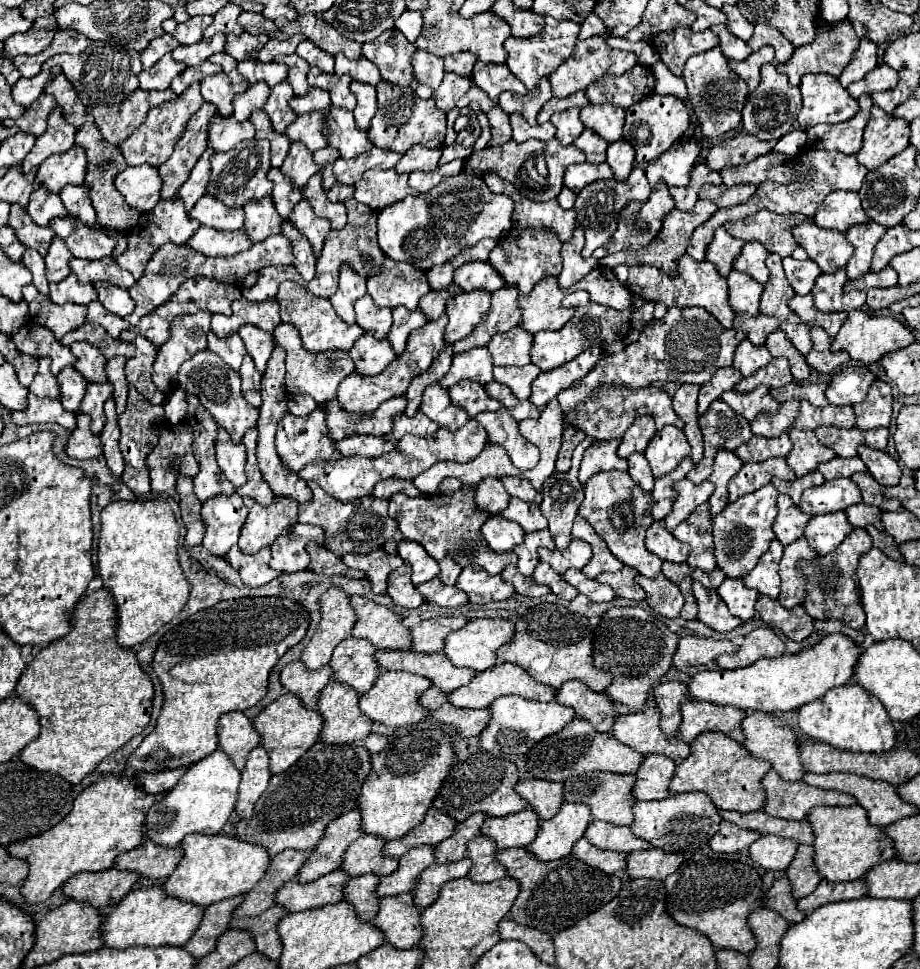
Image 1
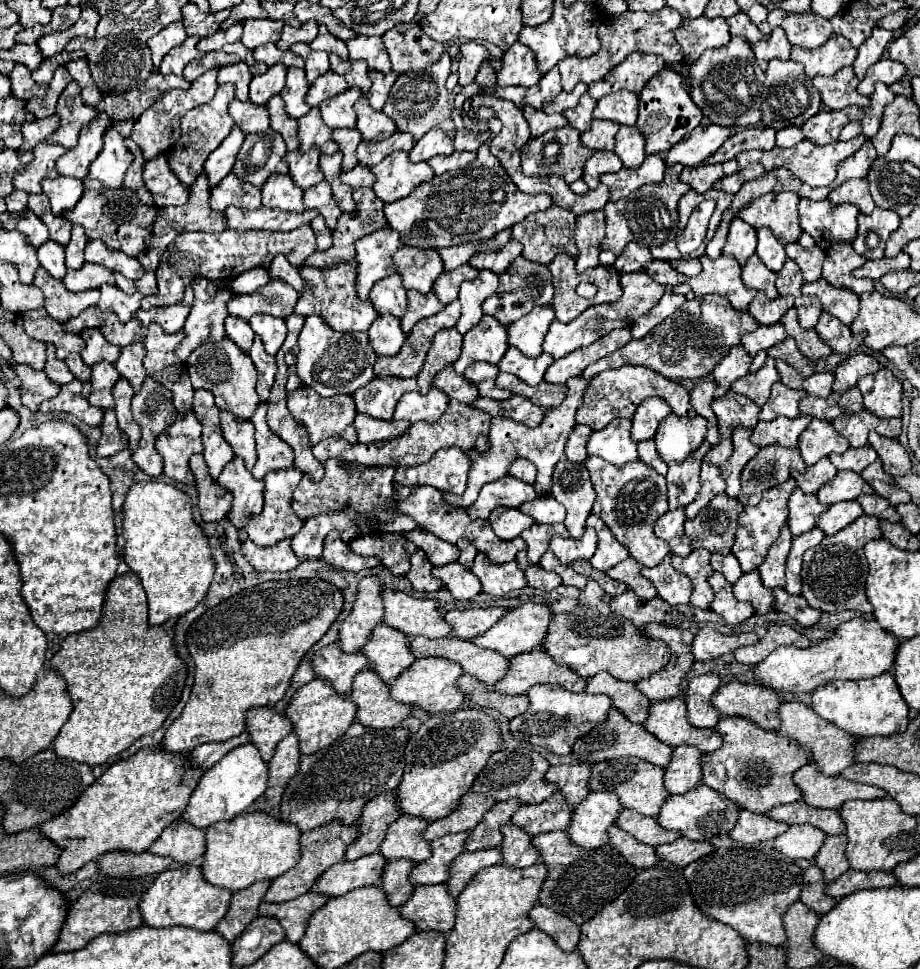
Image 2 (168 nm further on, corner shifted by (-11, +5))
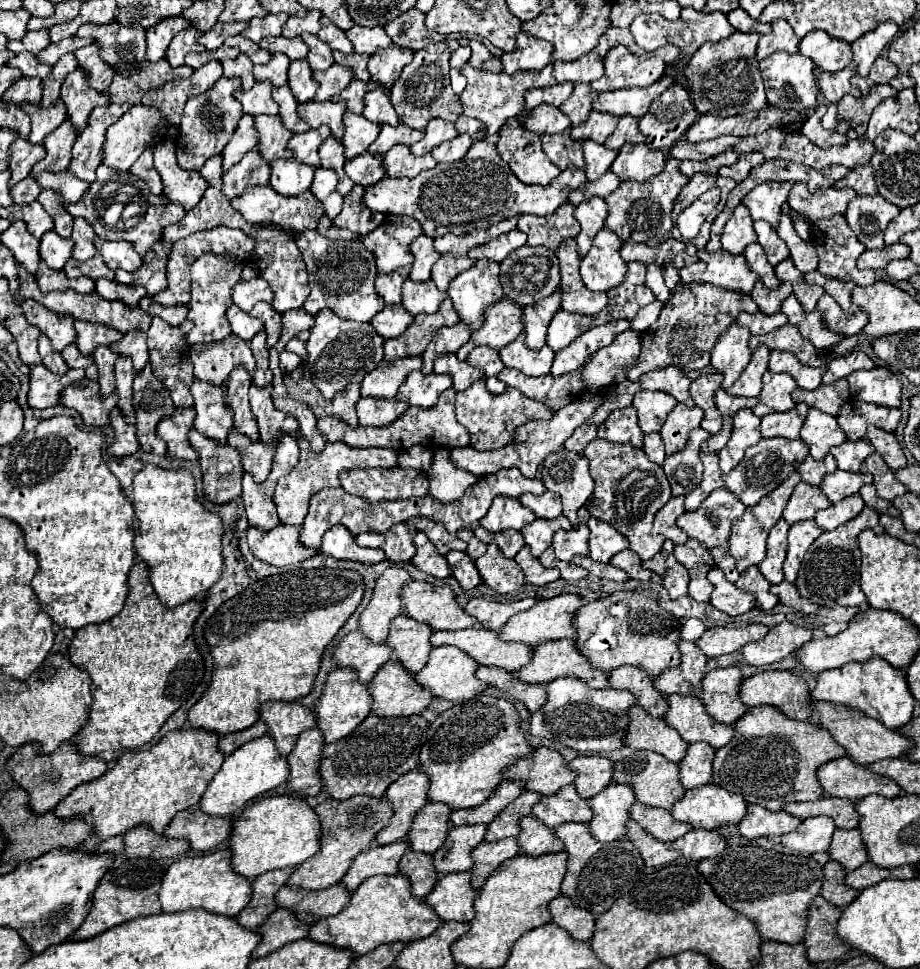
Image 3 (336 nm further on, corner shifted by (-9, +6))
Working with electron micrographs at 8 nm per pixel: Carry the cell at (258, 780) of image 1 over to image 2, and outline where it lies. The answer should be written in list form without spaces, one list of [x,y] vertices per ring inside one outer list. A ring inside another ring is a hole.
[[[290,733],[278,743],[276,753],[268,763],[268,767],[270,767],[270,781],[264,797],[270,807],[276,807],[282,799],[288,781],[300,769],[300,749],[298,749],[298,737],[294,733]]]

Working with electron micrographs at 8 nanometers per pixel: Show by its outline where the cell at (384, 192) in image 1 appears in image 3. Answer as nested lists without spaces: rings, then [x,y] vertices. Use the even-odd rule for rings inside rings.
[[[398,144],[382,156],[382,166],[384,166],[388,178],[414,178],[422,170],[434,168],[436,160],[430,154],[416,158],[408,146]]]

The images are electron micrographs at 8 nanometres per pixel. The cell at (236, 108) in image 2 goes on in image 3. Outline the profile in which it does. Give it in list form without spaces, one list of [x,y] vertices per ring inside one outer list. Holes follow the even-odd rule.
[[[254,84],[250,90],[236,90],[234,98],[242,104],[244,114],[258,116],[258,114],[278,114],[278,104],[272,100],[270,84]]]

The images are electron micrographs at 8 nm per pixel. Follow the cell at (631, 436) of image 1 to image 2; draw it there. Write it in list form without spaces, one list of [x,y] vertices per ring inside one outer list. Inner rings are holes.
[[[650,397],[648,401],[644,401],[644,405],[640,405],[640,409],[636,409],[632,417],[632,439],[634,441],[652,439],[660,421],[668,413],[670,409],[666,401],[660,401],[658,397]]]

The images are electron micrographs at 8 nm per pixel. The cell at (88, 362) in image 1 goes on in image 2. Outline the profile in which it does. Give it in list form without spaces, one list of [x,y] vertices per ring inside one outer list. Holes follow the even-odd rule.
[[[84,329],[80,335],[86,341],[86,345],[82,349],[82,359],[86,365],[94,365],[100,359],[110,361],[110,363],[114,363],[118,359],[120,347],[110,345],[98,329]]]

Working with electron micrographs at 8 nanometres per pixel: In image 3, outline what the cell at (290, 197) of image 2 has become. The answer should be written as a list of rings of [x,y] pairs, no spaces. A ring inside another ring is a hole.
[[[276,160],[270,166],[270,188],[282,196],[298,196],[312,184],[314,168],[306,168],[306,164],[298,164],[296,160]]]

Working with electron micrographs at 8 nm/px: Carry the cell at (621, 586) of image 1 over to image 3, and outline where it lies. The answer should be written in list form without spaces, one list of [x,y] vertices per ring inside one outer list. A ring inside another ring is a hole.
[[[624,550],[624,552],[618,552],[610,564],[614,568],[620,568],[628,574],[628,578],[634,578],[634,580],[640,580],[640,582],[646,582],[646,580],[654,580],[654,574],[650,570],[644,570],[642,568],[642,562],[640,558],[632,552],[632,550]]]

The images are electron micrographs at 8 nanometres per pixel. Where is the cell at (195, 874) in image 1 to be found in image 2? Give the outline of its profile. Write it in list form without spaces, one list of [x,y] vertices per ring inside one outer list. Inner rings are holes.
[[[264,811],[236,815],[232,821],[210,825],[206,843],[208,849],[202,863],[206,881],[230,889],[232,893],[262,879],[276,879],[300,861],[300,829]]]

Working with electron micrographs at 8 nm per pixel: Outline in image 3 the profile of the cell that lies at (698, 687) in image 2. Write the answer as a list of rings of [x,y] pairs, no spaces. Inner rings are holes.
[[[718,668],[702,678],[700,700],[712,720],[734,724],[746,712],[746,706],[738,700],[740,682],[742,672],[738,668]]]

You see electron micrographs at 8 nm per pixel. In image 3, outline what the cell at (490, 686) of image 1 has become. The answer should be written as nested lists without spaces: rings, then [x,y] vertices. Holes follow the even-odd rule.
[[[554,640],[554,642],[542,642],[542,644],[534,646],[532,660],[516,672],[516,678],[526,682],[526,684],[548,684],[548,682],[562,678],[562,676],[578,678],[588,688],[606,688],[606,676],[608,674],[602,674],[602,672],[590,668],[590,664],[586,664],[586,658],[576,652],[574,640]]]

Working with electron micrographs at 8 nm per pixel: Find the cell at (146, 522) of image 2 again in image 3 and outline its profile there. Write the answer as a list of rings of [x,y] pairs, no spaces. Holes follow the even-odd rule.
[[[144,466],[132,484],[132,506],[138,522],[136,554],[150,570],[150,582],[166,608],[176,608],[204,594],[222,574],[222,520],[196,502],[194,478],[188,470]]]

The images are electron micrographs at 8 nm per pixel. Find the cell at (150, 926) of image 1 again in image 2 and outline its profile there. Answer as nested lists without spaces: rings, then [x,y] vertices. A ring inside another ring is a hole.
[[[184,865],[184,867],[168,869],[156,877],[154,885],[146,891],[146,895],[140,901],[140,913],[142,913],[144,925],[150,925],[150,927],[182,925],[182,927],[192,927],[200,931],[202,929],[212,931],[218,925],[218,921],[228,913],[230,899],[232,899],[232,891],[210,885],[202,875],[202,867]]]

